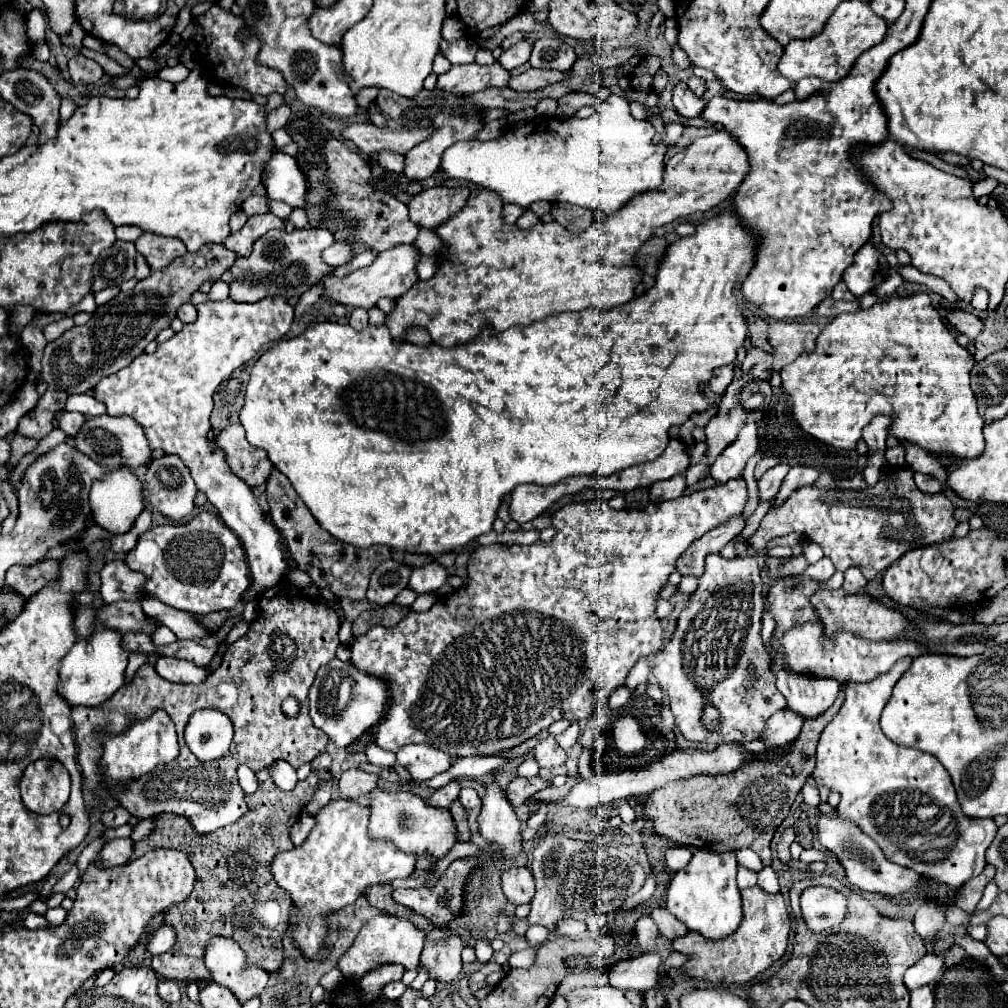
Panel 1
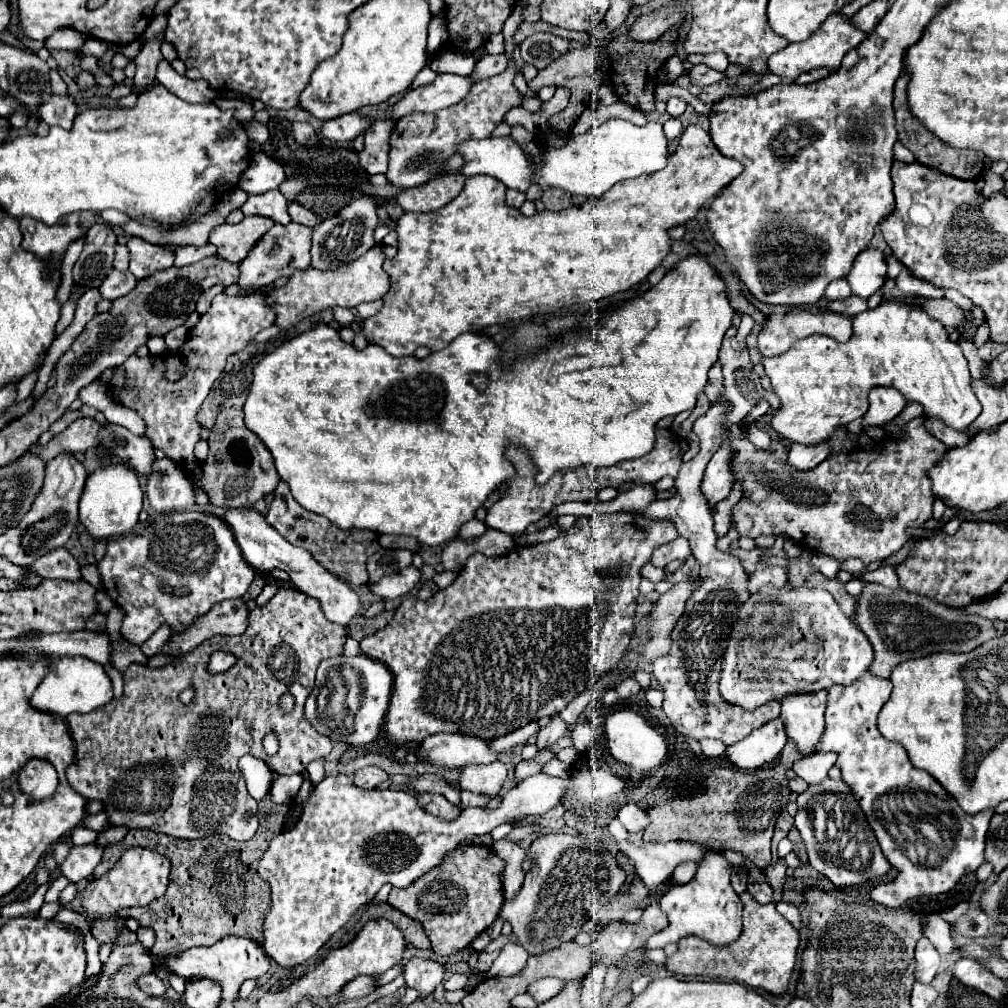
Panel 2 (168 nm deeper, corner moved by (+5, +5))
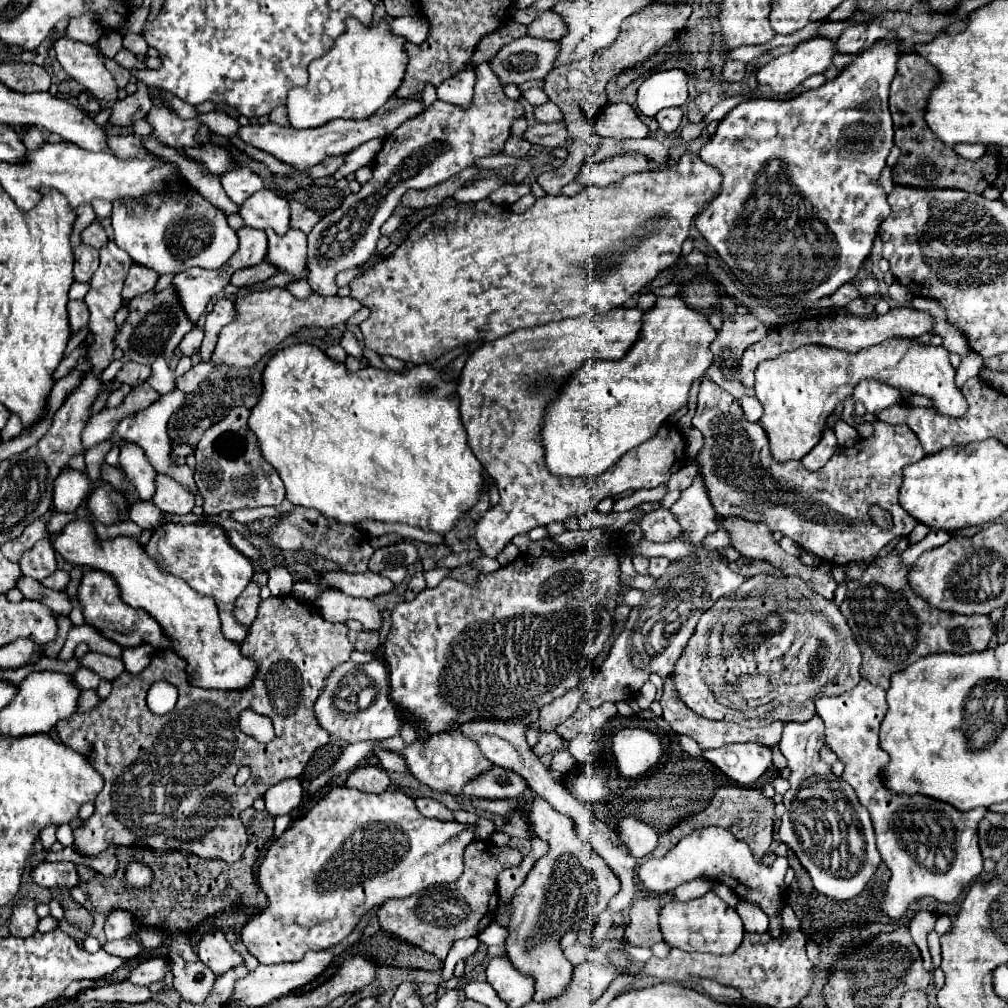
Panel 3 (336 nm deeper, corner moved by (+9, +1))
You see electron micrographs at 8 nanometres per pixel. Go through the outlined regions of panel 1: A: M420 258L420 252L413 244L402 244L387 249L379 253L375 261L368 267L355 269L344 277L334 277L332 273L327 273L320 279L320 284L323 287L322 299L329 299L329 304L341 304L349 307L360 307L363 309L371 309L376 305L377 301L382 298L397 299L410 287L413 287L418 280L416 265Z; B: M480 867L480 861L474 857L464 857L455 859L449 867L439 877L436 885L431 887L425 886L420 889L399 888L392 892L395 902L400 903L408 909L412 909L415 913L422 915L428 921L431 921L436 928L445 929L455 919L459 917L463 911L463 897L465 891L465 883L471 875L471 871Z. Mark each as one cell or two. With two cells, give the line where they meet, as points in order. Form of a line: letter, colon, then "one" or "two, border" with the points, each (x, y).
A: one
B: one

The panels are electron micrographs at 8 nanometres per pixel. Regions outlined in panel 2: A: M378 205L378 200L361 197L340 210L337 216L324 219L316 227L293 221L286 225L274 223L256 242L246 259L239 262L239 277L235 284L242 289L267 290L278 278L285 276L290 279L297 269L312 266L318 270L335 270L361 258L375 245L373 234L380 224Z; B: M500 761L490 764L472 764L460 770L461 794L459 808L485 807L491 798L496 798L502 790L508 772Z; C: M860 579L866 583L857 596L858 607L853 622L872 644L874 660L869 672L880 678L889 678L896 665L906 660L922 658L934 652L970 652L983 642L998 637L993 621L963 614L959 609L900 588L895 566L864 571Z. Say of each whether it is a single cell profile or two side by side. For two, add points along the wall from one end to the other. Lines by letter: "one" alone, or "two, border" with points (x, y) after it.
A: two, border (315, 227), (311, 237), (311, 265)
B: two, border (461, 791), (481, 793), (490, 798)
C: two, border (866, 582), (874, 582), (891, 589), (898, 587)

